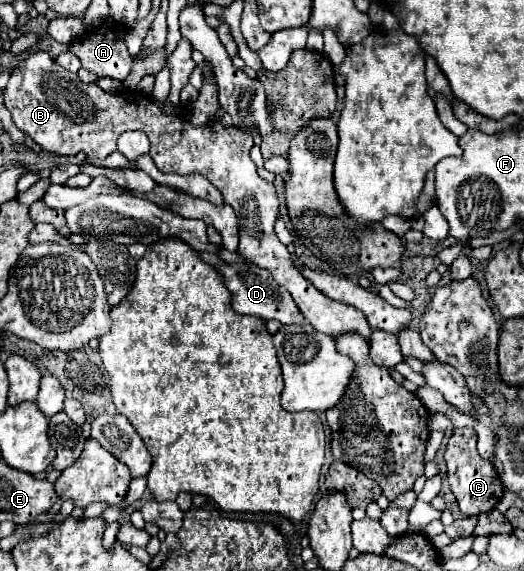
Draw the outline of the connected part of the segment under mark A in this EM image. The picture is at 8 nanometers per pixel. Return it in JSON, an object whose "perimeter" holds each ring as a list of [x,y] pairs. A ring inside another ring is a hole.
{"perimeter":[[[111,25],[89,31],[85,37],[73,41],[69,51],[81,59],[83,69],[97,77],[111,77],[123,81],[131,69],[131,55],[125,45],[125,29]]]}

